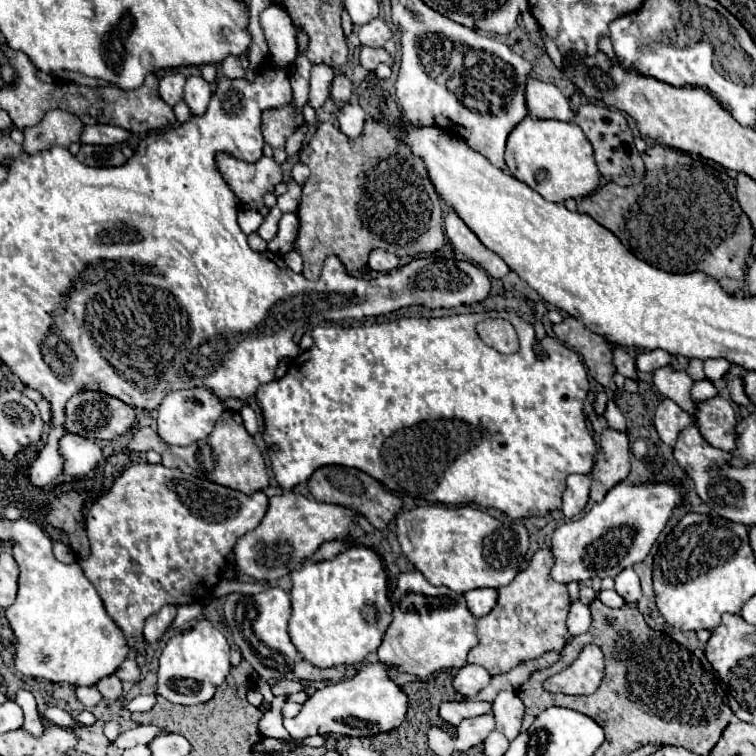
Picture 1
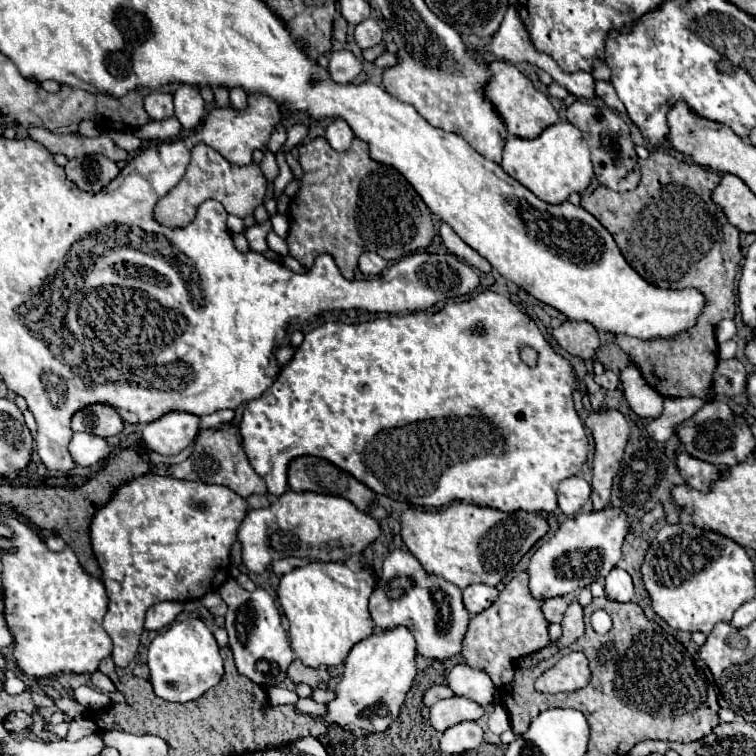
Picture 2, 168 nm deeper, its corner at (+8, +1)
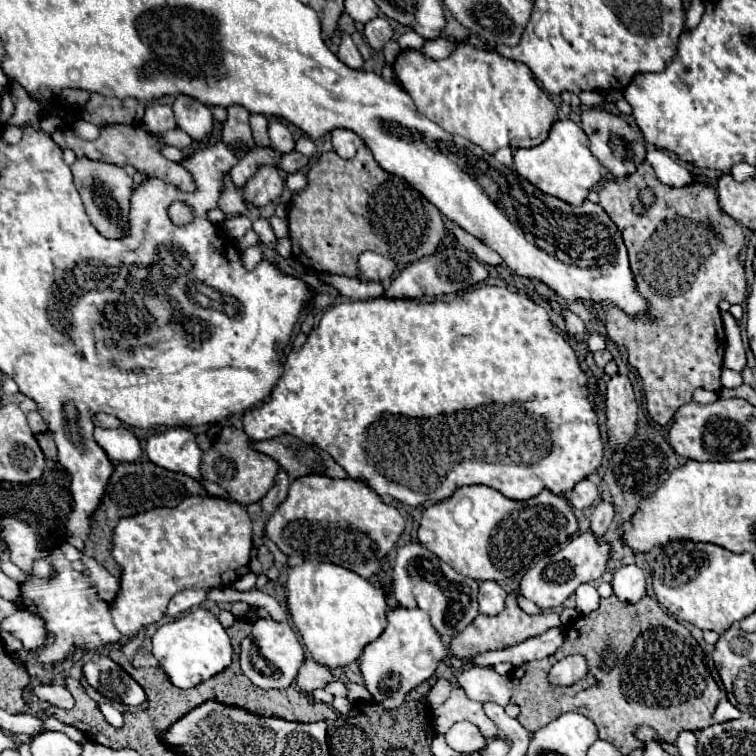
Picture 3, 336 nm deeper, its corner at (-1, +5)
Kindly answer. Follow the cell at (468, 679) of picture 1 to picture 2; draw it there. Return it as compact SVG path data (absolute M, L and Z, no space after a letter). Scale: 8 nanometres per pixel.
M457 664L451 668L447 676L447 686L455 692L455 696L473 700L481 706L489 706L493 702L495 686L491 678L477 668L471 668L467 664Z

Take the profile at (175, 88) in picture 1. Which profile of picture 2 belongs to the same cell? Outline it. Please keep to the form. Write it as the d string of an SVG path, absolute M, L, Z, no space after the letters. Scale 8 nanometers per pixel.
M151 92L145 98L145 110L153 120L163 120L173 114L173 96L163 92Z

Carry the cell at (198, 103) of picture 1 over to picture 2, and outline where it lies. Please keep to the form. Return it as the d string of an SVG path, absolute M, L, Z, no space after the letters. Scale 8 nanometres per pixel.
M181 84L173 94L173 104L175 104L175 118L181 122L183 128L193 130L203 122L205 100L201 98L197 86Z

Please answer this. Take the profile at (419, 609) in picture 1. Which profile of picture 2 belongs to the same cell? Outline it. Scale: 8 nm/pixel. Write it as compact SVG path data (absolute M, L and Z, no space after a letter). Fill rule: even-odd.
M391 552L383 562L383 576L377 582L377 588L369 600L369 612L377 628L393 630L395 626L407 626L417 642L417 656L429 660L449 660L455 658L463 648L463 638L467 632L469 616L461 602L461 590L451 582L431 576L423 570L417 558L409 552ZM403 600L421 600L427 602L425 614L413 614L409 610L411 604ZM421 616L421 618L413 618ZM427 620L427 622L425 622Z

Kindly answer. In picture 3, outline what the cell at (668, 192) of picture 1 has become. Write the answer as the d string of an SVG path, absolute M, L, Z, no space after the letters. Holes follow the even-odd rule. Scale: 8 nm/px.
M644 162L632 176L624 180L606 182L598 194L600 206L608 212L618 230L622 230L624 244L628 248L630 268L636 282L636 292L648 302L648 310L636 316L624 314L624 310L612 306L612 302L600 302L606 314L608 336L612 342L624 344L628 348L628 360L638 370L644 382L648 412L658 424L664 426L672 420L680 406L692 400L692 392L696 388L706 388L714 392L722 390L720 370L726 348L726 336L718 304L722 300L722 292L728 294L728 302L744 300L746 274L738 262L738 254L744 246L744 232L734 218L720 210L714 188L696 182L684 188L670 188L654 176L652 166L648 162ZM644 186L656 192L656 202L648 208L646 216L636 216L632 212L632 206L638 190L642 190Z

